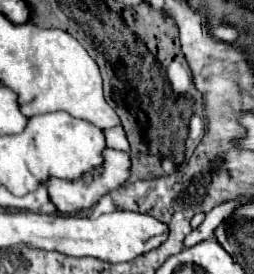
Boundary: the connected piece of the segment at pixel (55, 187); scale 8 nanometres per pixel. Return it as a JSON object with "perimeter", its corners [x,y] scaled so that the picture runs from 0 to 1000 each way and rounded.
{"perimeter":[[[413,544],[413,602],[398,617],[374,617],[366,631],[350,631],[350,646],[319,646],[319,661],[240,661],[240,653],[209,646],[209,661],[193,661],[193,675],[185,675],[185,697],[193,697],[201,734],[232,763],[232,777],[287,785],[287,777],[358,763],[406,712],[476,682],[508,653],[508,639],[516,639],[516,573],[484,551]]]}

